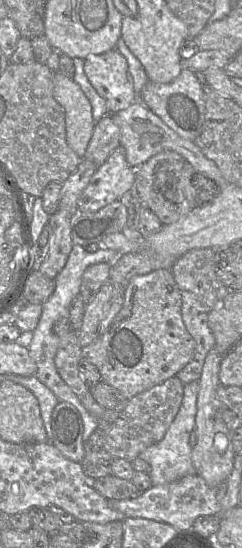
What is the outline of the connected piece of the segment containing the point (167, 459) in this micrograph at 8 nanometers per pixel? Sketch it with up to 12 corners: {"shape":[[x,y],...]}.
{"shape":[[199,381],[184,385],[165,436],[139,458],[154,486],[197,473],[195,432]]}

